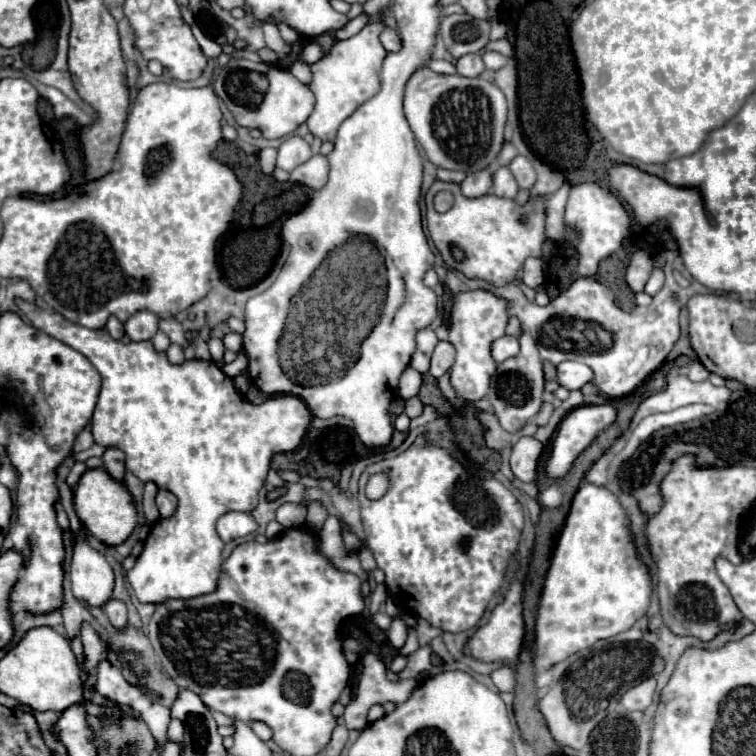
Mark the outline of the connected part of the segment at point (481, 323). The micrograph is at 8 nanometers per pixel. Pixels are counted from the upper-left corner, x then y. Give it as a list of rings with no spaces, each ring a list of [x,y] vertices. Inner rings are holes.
[[[469,290],[453,296],[451,308],[451,328],[449,342],[457,350],[457,360],[451,368],[451,384],[465,400],[479,400],[489,392],[489,380],[497,368],[497,362],[491,356],[491,344],[499,336],[505,336],[505,328],[509,322],[511,302],[491,294],[489,290]]]

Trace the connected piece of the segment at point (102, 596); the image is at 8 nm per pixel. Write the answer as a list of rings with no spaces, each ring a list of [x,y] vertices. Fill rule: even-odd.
[[[83,530],[75,536],[71,560],[73,596],[91,608],[103,608],[113,598],[113,570],[109,562],[93,548],[91,538]]]

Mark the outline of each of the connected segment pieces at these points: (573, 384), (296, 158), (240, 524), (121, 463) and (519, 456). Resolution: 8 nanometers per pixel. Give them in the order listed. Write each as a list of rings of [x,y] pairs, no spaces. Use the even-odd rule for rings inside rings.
[[[567,360],[557,364],[557,378],[559,384],[565,386],[567,390],[581,390],[587,382],[593,380],[593,372],[591,368],[587,368],[587,364],[583,362],[575,362],[575,360]]]
[[[291,136],[287,138],[281,146],[279,146],[279,154],[277,154],[277,166],[291,172],[295,170],[299,164],[307,162],[313,156],[311,146],[301,138],[301,136]]]
[[[227,512],[217,520],[217,532],[223,542],[231,542],[239,536],[247,536],[259,528],[257,520],[247,512]]]
[[[107,448],[105,454],[103,454],[103,464],[105,464],[105,470],[115,480],[123,480],[123,476],[125,476],[125,456],[123,456],[121,450]]]
[[[521,438],[511,452],[511,470],[521,482],[533,482],[537,476],[537,464],[543,454],[543,444],[535,438]]]

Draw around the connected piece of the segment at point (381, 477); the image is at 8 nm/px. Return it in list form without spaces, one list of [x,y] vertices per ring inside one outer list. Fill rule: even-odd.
[[[375,474],[369,478],[369,484],[367,484],[367,496],[371,500],[377,500],[381,498],[389,488],[389,476],[387,474]]]

